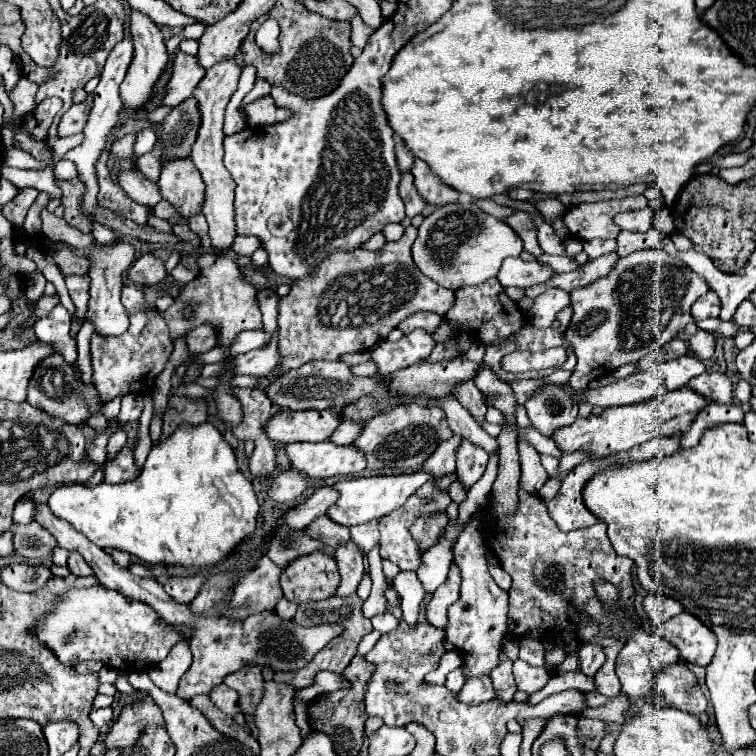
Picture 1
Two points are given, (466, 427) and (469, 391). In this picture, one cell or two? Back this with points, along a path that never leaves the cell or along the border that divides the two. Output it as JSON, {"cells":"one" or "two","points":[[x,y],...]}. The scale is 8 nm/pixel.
{"cells":"two","points":[[451,395],[454,399],[457,399],[470,412],[470,415],[472,415],[472,417],[474,417],[474,419],[476,419],[476,421],[481,425]]}

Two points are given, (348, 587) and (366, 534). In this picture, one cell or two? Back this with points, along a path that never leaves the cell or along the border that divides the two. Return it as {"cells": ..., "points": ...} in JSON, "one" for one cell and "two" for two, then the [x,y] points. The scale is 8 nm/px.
{"cells":"two","points":[[350,539],[355,544],[357,544],[357,546],[359,546],[360,551],[365,556]]}

